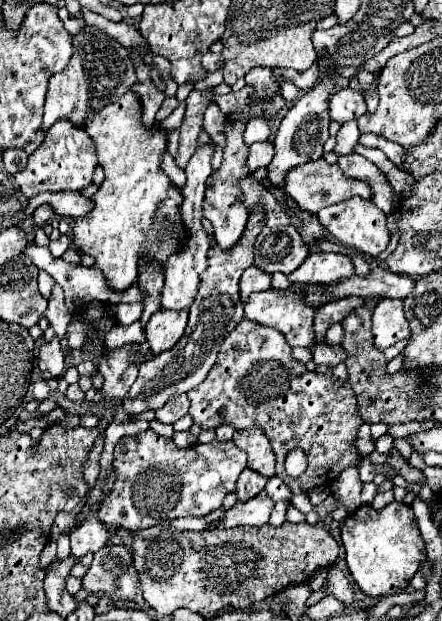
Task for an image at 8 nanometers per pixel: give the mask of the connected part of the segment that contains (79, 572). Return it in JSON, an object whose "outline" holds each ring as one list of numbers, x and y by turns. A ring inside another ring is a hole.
{"outline":[[86,554,84,558,80,558,80,560,74,564,74,568,70,570,70,574,72,574,72,576,76,576,76,578,82,578,82,576,86,574,86,570,88,570,90,562,92,562,92,554]]}

